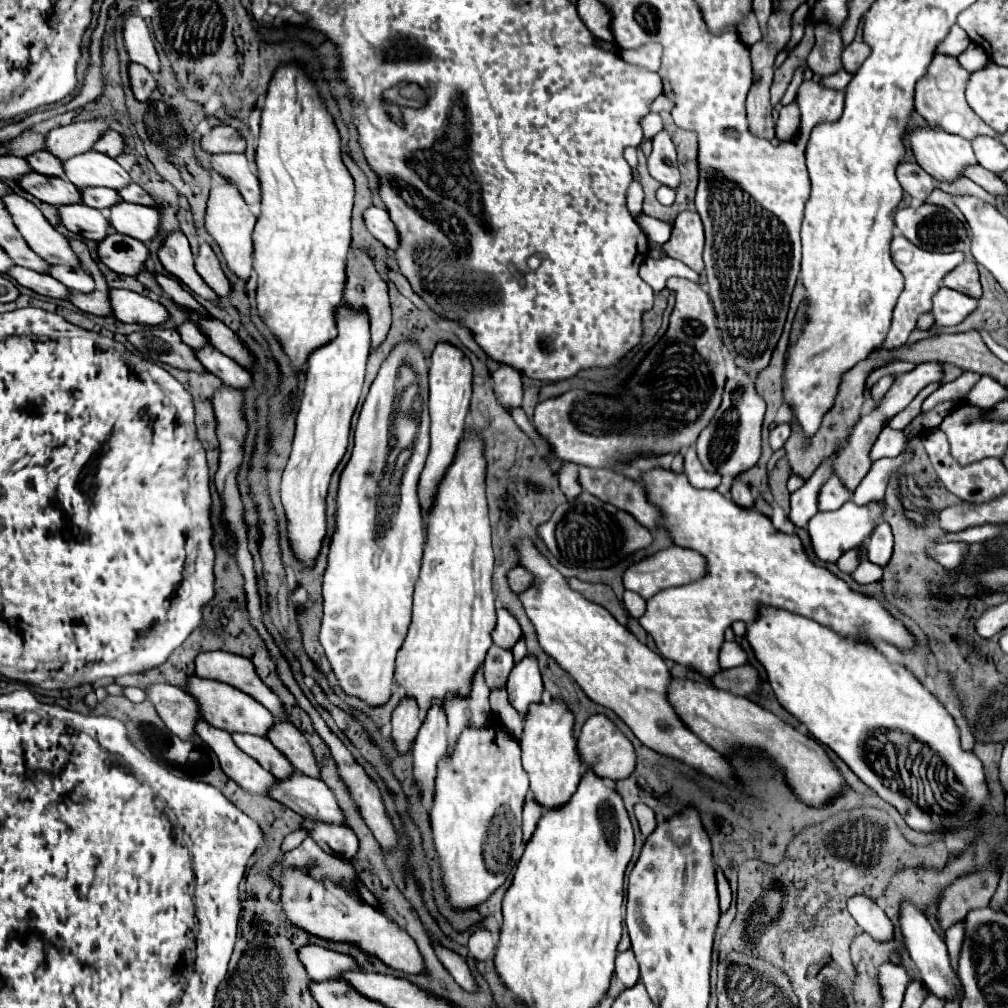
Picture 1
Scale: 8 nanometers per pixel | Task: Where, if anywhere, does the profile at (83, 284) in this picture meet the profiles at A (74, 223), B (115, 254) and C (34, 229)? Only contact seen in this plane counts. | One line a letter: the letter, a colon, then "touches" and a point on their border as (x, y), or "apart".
A: apart
B: apart
C: touches (67, 266)

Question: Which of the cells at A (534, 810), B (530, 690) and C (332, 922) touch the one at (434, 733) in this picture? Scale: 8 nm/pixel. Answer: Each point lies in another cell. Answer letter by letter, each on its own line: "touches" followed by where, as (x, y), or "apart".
A: apart
B: apart
C: apart

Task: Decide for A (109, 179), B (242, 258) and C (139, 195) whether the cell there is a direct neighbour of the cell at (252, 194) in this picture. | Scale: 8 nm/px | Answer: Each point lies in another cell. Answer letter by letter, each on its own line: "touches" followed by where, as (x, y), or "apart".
A: apart
B: touches (236, 186)
C: apart

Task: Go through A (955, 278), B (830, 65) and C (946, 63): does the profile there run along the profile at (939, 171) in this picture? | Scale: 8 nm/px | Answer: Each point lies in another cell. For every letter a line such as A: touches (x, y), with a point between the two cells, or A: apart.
A: apart
B: apart
C: touches (949, 132)

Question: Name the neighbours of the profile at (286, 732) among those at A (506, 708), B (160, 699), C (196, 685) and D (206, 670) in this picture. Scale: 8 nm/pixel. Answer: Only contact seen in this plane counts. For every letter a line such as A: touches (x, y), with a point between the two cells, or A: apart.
A: apart
B: apart
C: touches (271, 728)
D: touches (283, 719)

